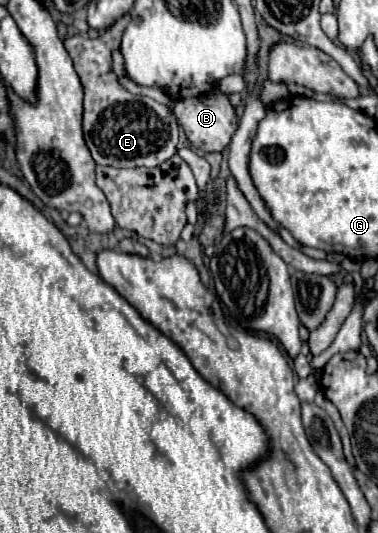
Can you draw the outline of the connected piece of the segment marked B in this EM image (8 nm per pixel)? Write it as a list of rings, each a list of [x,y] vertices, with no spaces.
[[[217,88],[209,94],[203,94],[201,98],[193,100],[177,100],[173,106],[173,114],[177,122],[183,126],[187,140],[197,146],[201,152],[223,152],[227,144],[231,142],[233,132],[237,130],[237,120],[235,120],[235,110],[231,108],[229,98],[219,92]]]

